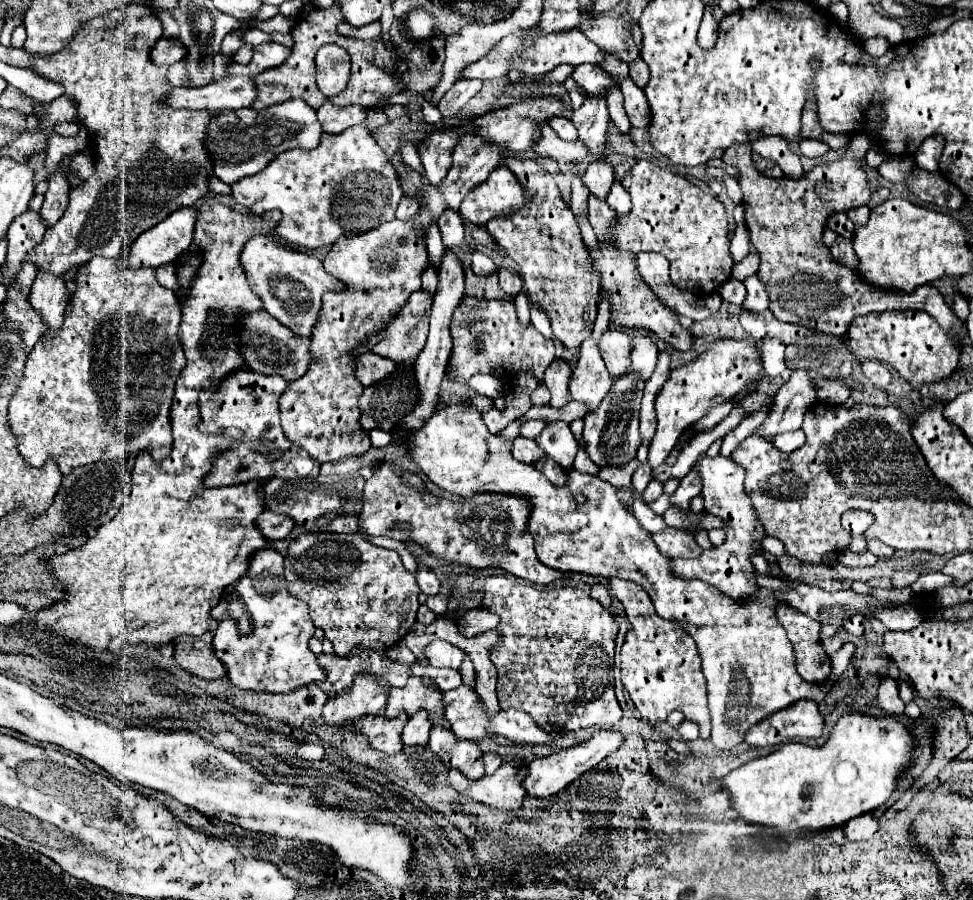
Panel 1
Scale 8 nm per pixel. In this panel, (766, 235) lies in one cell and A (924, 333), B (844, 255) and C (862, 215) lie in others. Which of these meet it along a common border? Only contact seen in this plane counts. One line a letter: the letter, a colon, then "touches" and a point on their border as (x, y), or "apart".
A: touches (903, 309)
B: touches (838, 262)
C: touches (857, 207)

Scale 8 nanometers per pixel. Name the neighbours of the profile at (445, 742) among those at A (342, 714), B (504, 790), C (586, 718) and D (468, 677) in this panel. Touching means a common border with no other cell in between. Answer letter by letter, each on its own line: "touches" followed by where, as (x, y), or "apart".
A: apart
B: touches (465, 775)
C: apart
D: apart

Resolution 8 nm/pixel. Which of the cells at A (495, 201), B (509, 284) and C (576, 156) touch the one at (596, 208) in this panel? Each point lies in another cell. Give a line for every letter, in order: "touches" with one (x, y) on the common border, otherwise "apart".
A: apart
B: apart
C: apart

